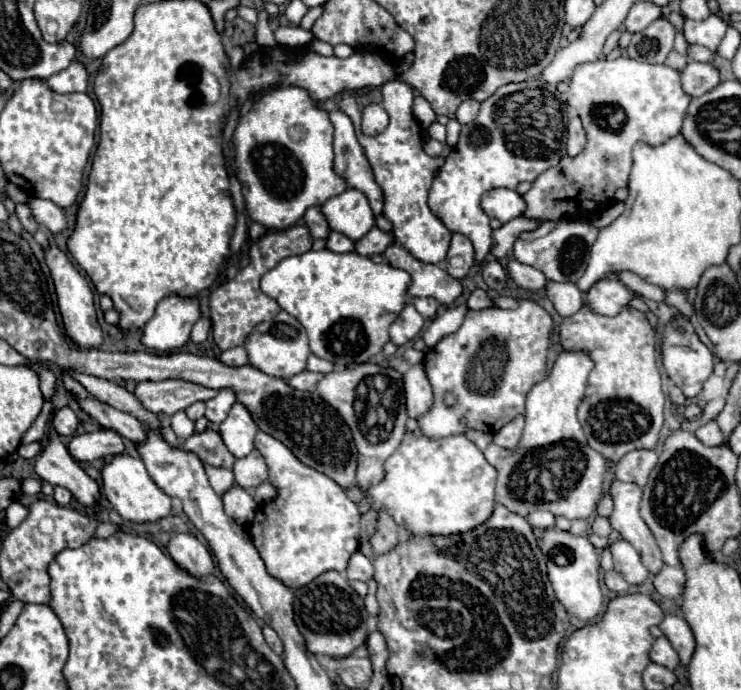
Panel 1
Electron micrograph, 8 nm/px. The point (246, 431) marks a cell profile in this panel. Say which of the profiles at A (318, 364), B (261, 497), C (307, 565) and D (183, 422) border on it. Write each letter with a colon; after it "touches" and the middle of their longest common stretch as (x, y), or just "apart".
A: apart
B: apart
C: touches (254, 439)
D: apart

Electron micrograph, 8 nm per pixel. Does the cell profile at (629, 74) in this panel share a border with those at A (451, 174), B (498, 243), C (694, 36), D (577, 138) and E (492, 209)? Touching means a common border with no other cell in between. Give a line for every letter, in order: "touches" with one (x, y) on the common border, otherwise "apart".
A: touches (548, 168)
B: touches (530, 218)
C: apart
D: touches (585, 134)
E: touches (525, 204)

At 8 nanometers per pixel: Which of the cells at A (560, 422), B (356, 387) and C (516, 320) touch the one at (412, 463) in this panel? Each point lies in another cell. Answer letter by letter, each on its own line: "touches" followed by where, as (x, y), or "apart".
A: touches (496, 475)
B: touches (385, 463)
C: touches (441, 438)

